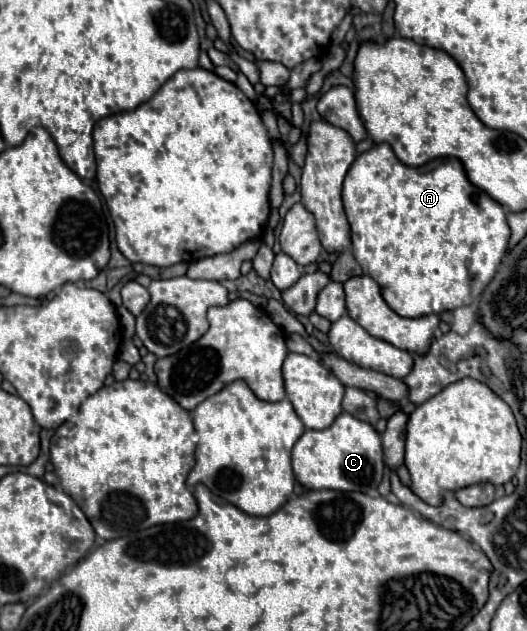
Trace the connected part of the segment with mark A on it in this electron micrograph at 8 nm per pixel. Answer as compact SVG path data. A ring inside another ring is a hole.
M387 143L375 145L369 151L361 153L353 161L351 169L347 171L347 177L345 177L345 183L343 183L343 205L345 205L349 225L351 225L351 251L353 251L355 259L359 261L363 273L379 283L379 287L383 291L383 299L387 301L387 305L397 315L403 315L403 317L423 317L423 315L429 315L429 313L453 311L453 309L457 309L461 305L473 305L479 299L479 295L483 293L483 287L487 287L487 283L491 283L491 279L495 277L495 271L497 271L499 263L501 263L503 255L507 253L507 243L509 243L511 229L507 225L503 205L499 205L493 197L489 197L483 189L475 187L467 179L467 171L465 171L463 163L457 157L441 157L441 159L433 159L433 161L421 165L421 167L409 167L409 165L403 165L395 157L393 149Z

